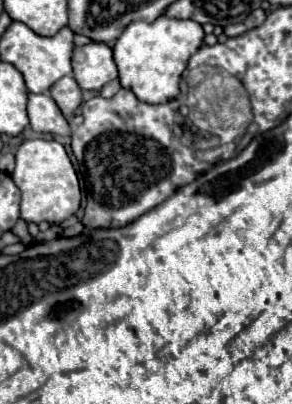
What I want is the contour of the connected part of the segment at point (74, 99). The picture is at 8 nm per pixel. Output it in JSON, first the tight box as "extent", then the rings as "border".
{"extent":[51,77,81,119],"border":[[[63,77],[51,87],[51,97],[65,115],[65,119],[73,119],[75,109],[81,105],[81,89],[73,77]]]}

